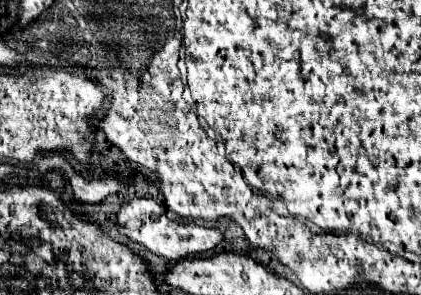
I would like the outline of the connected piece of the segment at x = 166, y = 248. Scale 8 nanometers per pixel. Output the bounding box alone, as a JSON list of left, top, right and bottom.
[117,197,223,261]

